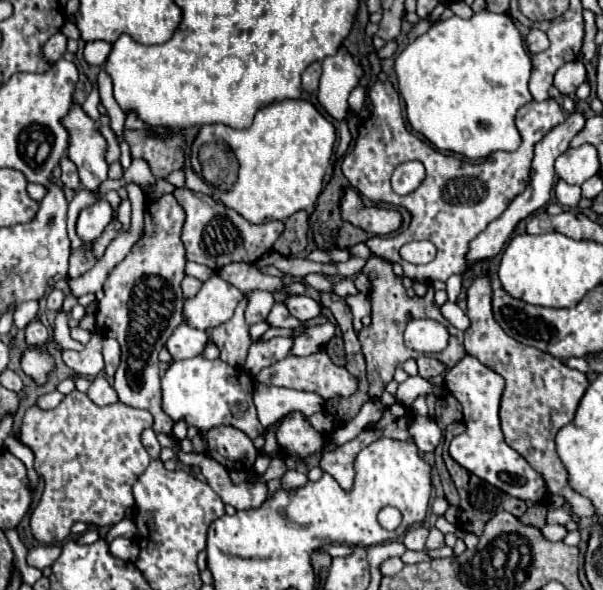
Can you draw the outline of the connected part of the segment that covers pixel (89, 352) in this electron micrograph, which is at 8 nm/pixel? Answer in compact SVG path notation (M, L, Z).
M93 333L83 351L63 351L63 361L75 375L81 377L97 377L103 371L103 355L101 355L101 335Z

